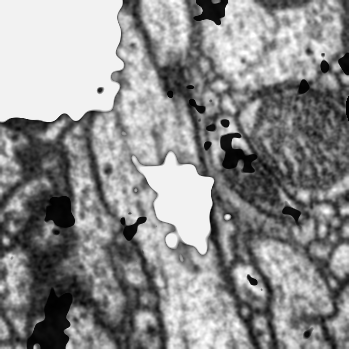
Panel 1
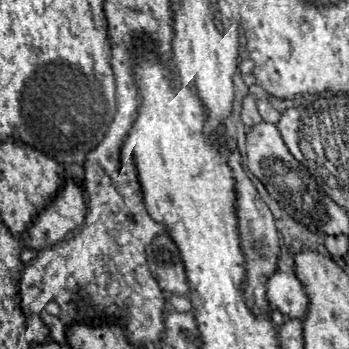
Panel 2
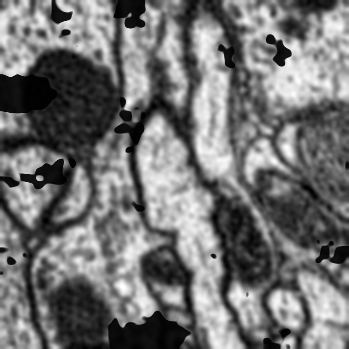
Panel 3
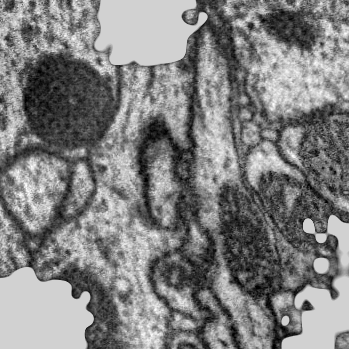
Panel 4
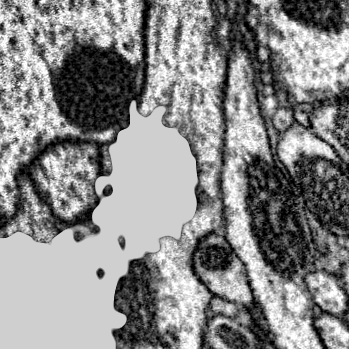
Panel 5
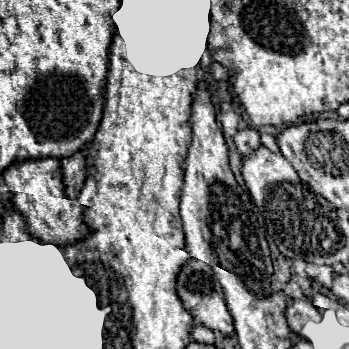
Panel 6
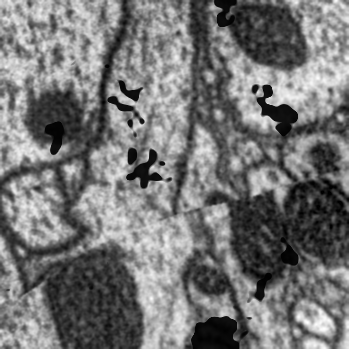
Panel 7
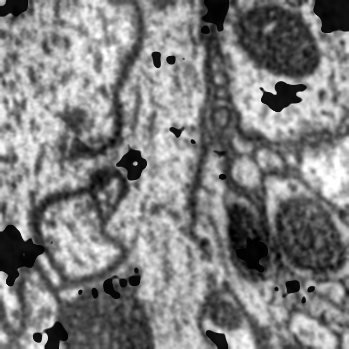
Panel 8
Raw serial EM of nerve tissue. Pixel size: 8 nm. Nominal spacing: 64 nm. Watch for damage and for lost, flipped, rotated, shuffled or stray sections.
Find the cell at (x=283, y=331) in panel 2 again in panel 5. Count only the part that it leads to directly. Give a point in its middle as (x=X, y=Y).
(x=338, y=339)

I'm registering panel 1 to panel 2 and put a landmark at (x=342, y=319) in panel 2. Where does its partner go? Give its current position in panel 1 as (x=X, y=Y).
(x=309, y=314)

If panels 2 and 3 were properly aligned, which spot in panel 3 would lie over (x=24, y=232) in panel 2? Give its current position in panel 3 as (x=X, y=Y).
(x=30, y=221)

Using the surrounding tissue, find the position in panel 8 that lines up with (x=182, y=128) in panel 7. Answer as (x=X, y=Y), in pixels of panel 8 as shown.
(x=195, y=132)

